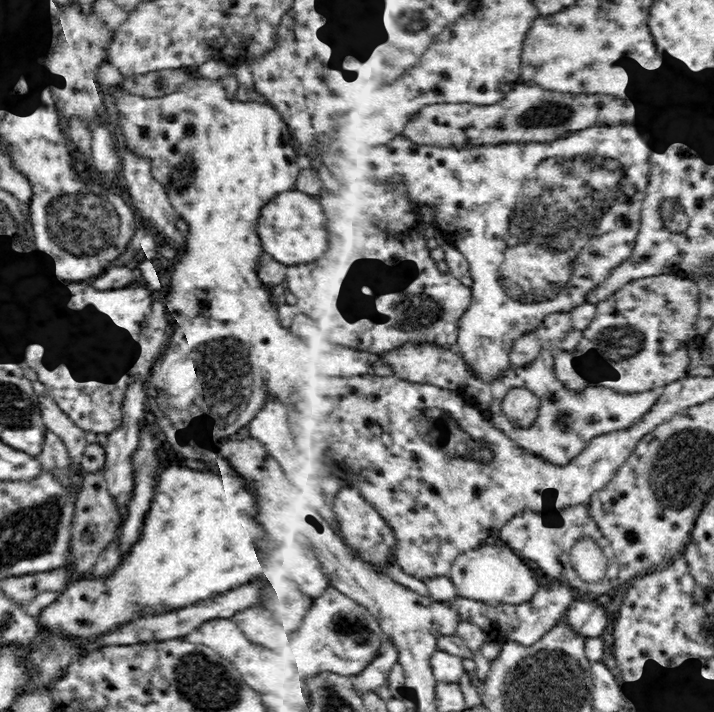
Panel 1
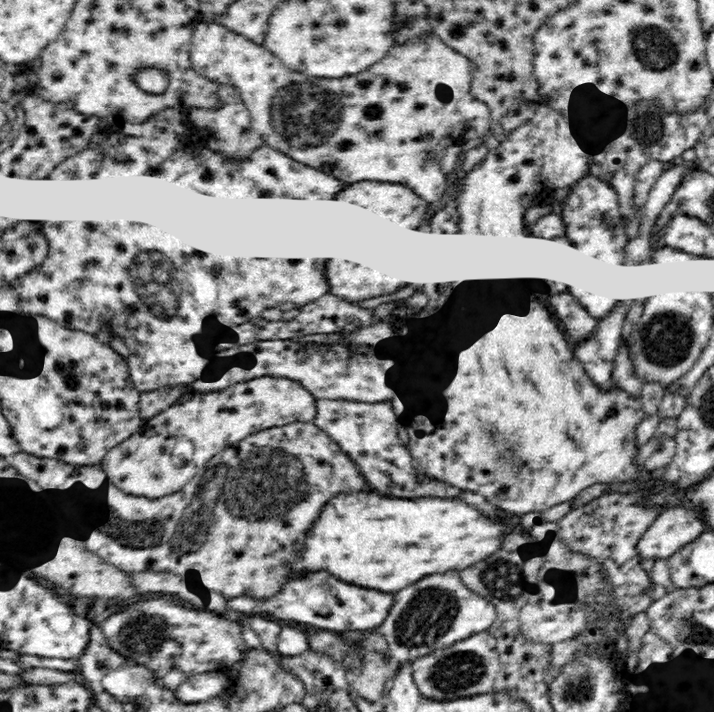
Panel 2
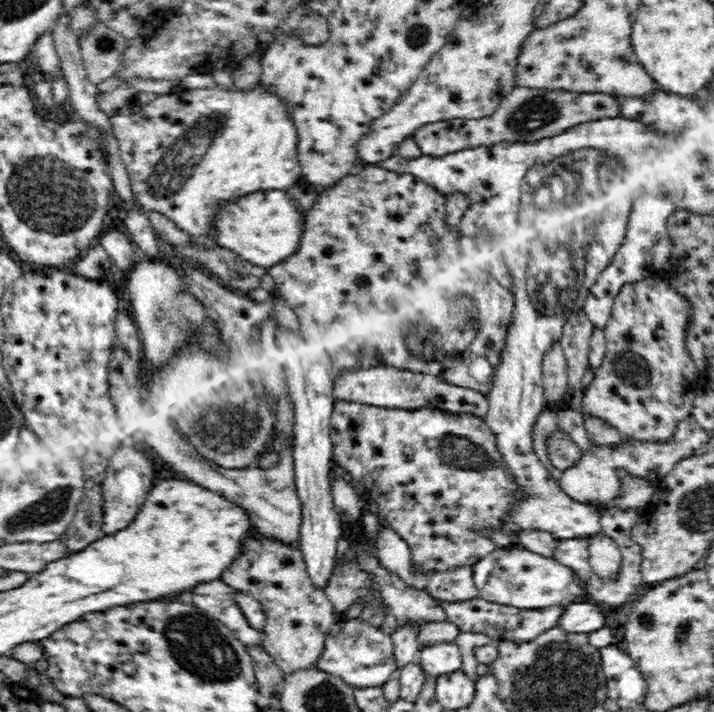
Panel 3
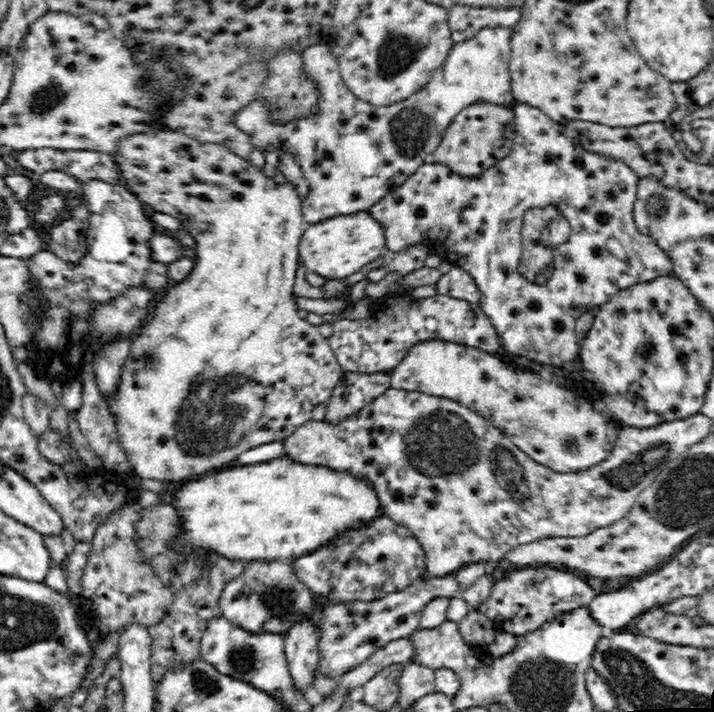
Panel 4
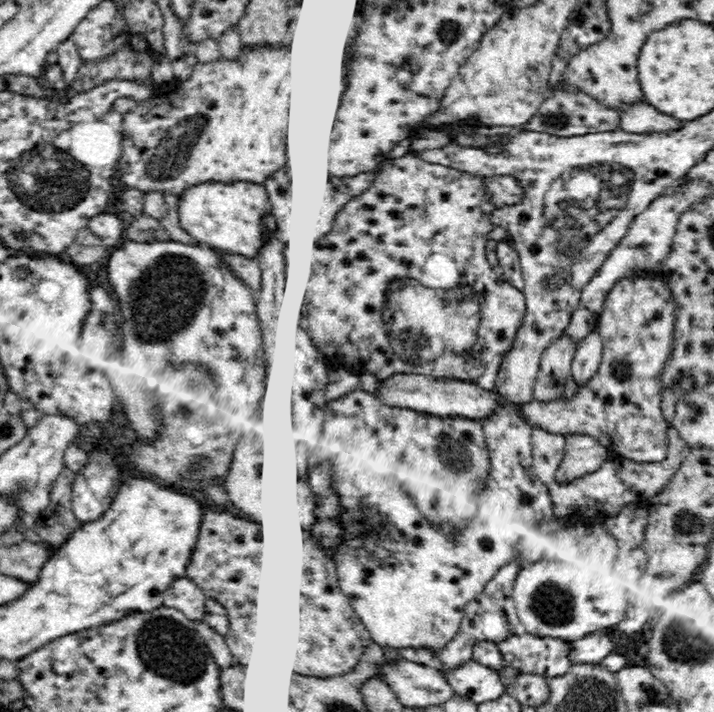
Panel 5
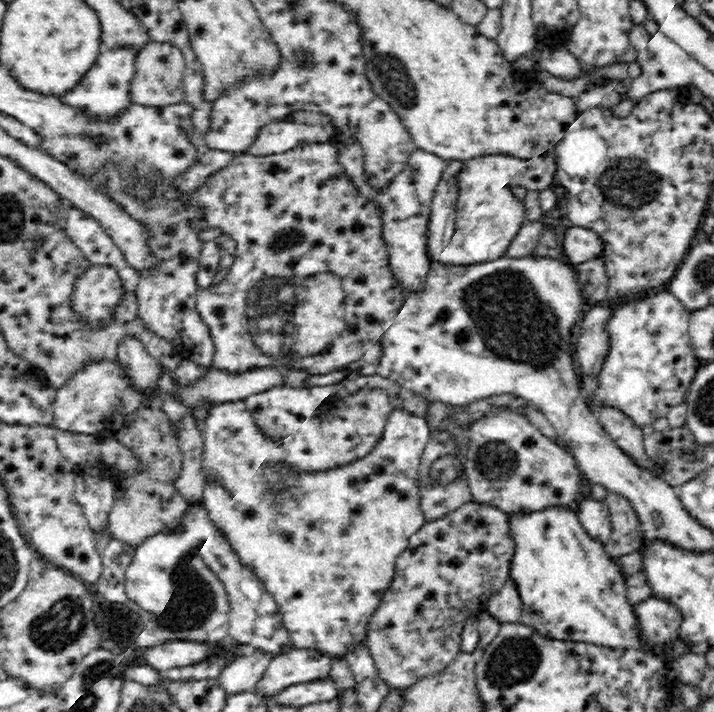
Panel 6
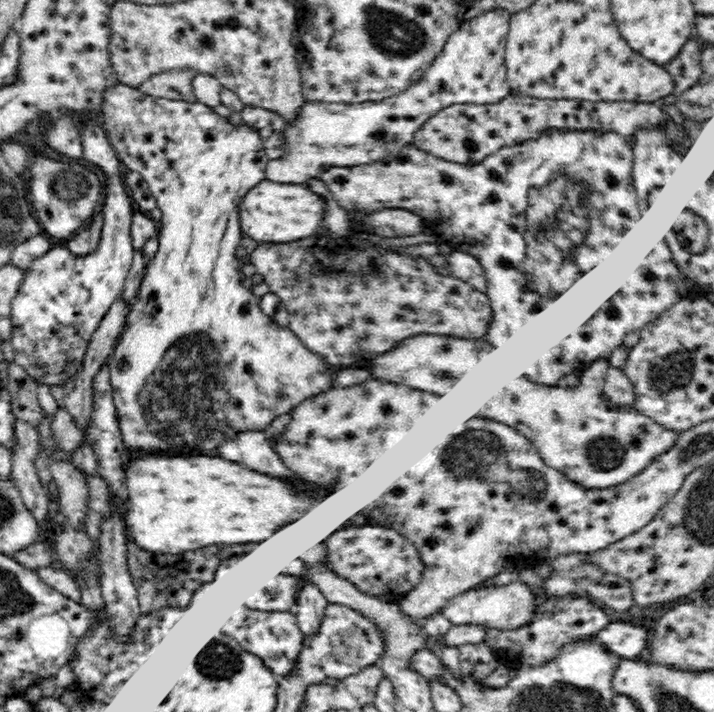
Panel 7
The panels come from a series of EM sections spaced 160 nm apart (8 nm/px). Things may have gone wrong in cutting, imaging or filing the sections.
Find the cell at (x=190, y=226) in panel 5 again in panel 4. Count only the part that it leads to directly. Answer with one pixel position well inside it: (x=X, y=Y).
(x=340, y=247)

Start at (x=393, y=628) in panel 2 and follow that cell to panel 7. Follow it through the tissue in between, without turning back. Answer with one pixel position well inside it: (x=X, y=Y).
(x=269, y=592)

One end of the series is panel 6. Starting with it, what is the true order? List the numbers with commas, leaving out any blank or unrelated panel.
6, 5, 3, 1, 7, 4, 2

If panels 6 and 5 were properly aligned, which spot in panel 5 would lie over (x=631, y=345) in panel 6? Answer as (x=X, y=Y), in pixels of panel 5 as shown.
(x=41, y=320)

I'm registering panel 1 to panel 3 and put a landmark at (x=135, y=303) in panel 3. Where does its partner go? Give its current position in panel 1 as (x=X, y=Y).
(x=161, y=317)

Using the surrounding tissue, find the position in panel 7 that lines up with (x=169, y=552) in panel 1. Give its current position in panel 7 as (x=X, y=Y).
(x=144, y=523)

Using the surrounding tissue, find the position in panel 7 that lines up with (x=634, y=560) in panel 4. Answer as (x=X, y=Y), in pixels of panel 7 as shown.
(x=661, y=576)

